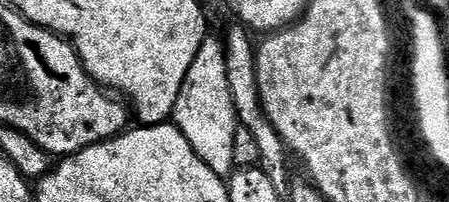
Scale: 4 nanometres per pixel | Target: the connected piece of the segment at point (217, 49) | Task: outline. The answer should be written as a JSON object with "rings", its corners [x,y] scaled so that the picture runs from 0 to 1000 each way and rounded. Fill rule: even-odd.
{"rings":[[[481,163],[465,168],[450,203],[450,243],[441,243],[441,282],[432,282],[432,322],[423,322],[423,361],[414,361],[414,401],[405,421],[405,460],[396,460],[392,535],[383,550],[383,589],[392,634],[423,698],[432,757],[477,837],[492,876],[508,876],[528,842],[523,797],[523,678],[530,594],[521,540],[521,480],[512,480],[512,401],[503,401],[503,262],[499,198]]]}

